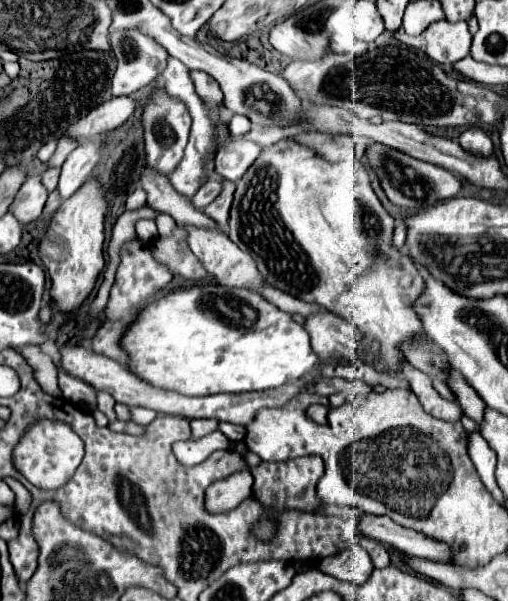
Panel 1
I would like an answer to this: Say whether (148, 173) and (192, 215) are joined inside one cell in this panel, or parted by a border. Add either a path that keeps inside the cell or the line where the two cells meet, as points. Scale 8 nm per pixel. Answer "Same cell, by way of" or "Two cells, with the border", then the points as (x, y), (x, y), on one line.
Same cell, by way of (162, 185)

